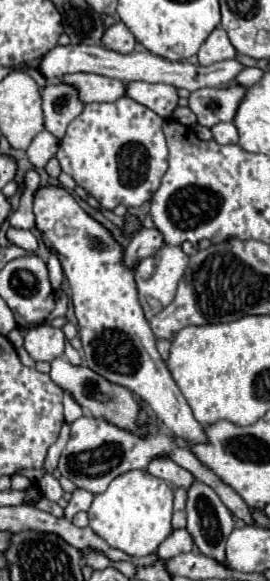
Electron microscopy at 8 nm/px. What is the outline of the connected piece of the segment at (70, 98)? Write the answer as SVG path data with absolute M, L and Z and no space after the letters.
M47 84L43 88L43 112L45 112L45 128L63 138L69 122L81 114L83 102L79 100L75 88L67 84Z

